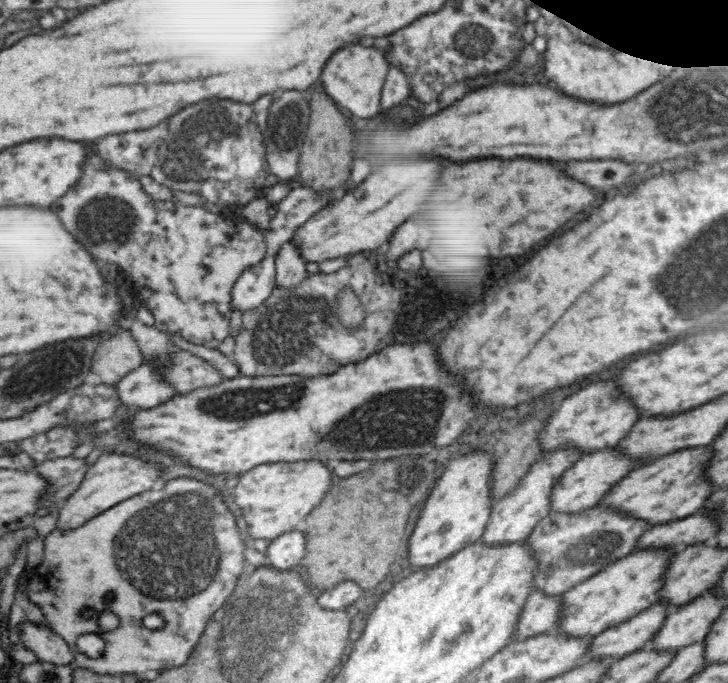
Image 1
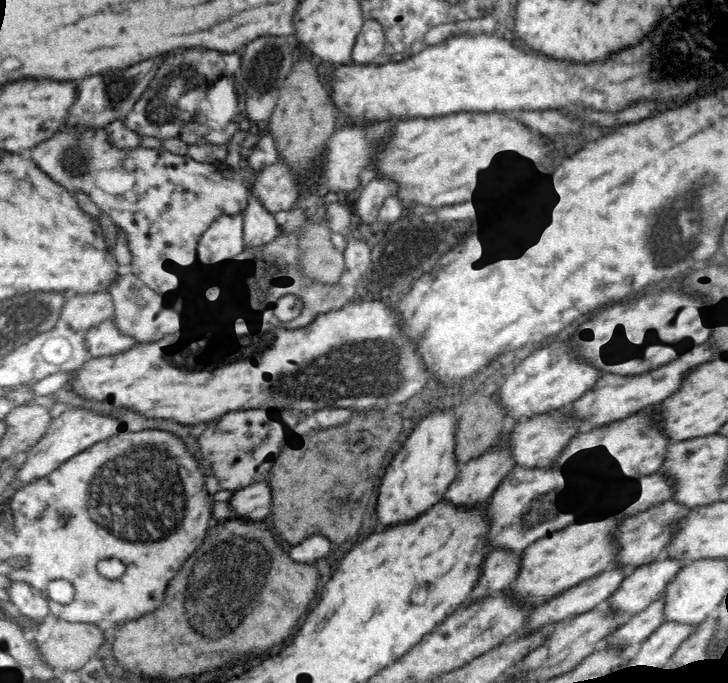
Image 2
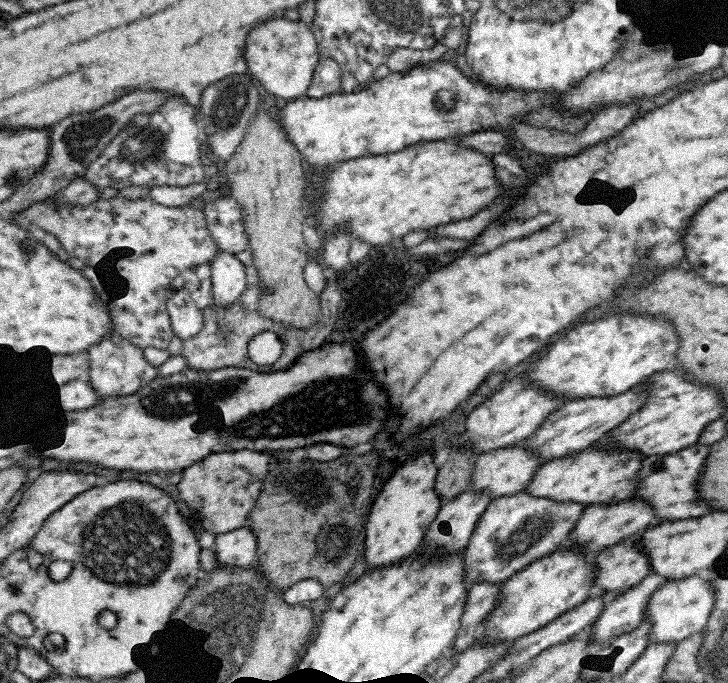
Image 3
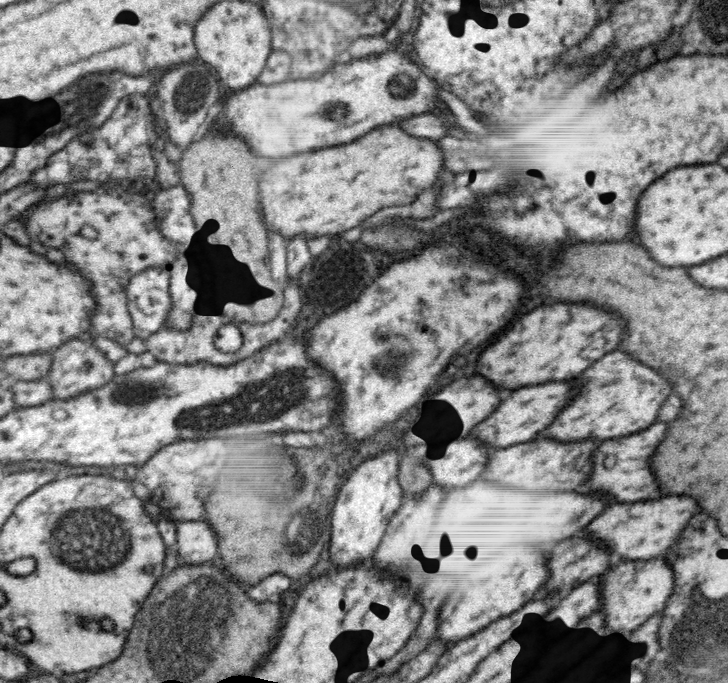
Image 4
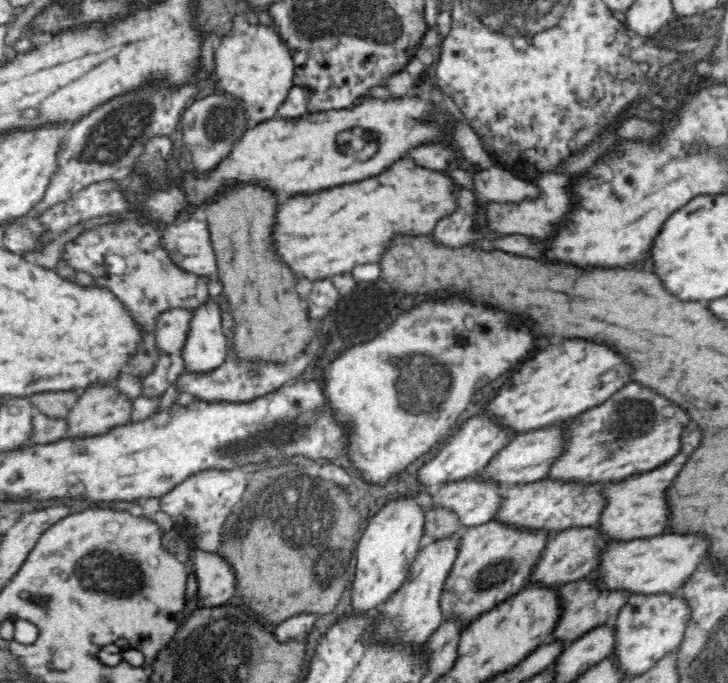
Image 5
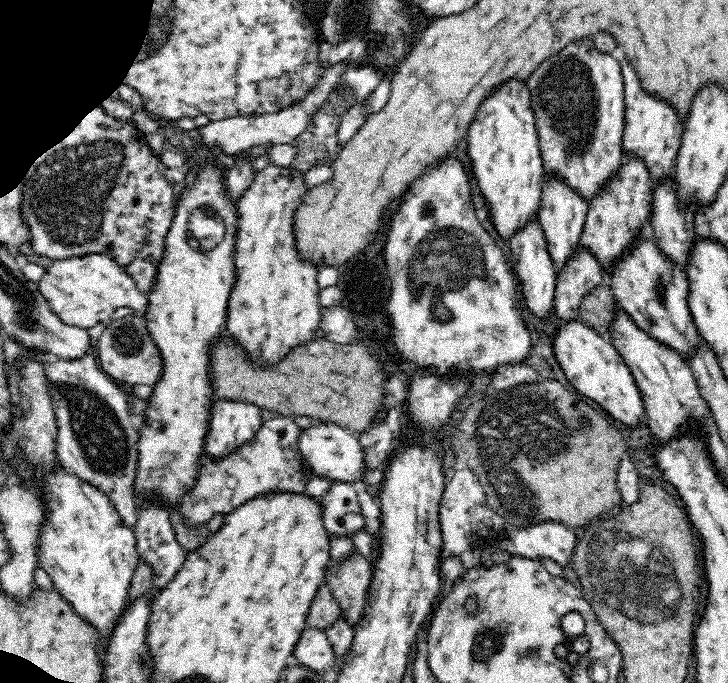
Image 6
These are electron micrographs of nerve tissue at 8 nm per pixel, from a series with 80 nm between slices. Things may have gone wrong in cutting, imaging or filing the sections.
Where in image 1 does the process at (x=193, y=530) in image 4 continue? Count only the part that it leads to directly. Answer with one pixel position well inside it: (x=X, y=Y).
(x=289, y=550)

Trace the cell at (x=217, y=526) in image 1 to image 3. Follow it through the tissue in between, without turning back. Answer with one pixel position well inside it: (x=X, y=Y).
(x=131, y=551)

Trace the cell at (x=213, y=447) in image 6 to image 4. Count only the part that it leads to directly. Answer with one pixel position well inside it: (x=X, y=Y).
(x=173, y=206)

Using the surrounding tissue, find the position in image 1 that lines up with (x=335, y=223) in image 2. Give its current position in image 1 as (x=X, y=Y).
(x=361, y=275)

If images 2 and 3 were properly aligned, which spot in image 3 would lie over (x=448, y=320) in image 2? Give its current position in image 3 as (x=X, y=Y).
(x=425, y=348)

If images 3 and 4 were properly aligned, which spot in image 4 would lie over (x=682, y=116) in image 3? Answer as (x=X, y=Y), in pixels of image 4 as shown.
(x=638, y=95)

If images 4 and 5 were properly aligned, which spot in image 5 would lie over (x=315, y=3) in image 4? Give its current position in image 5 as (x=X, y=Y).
(x=340, y=35)

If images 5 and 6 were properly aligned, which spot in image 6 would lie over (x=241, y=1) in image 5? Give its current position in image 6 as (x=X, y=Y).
(x=28, y=274)

